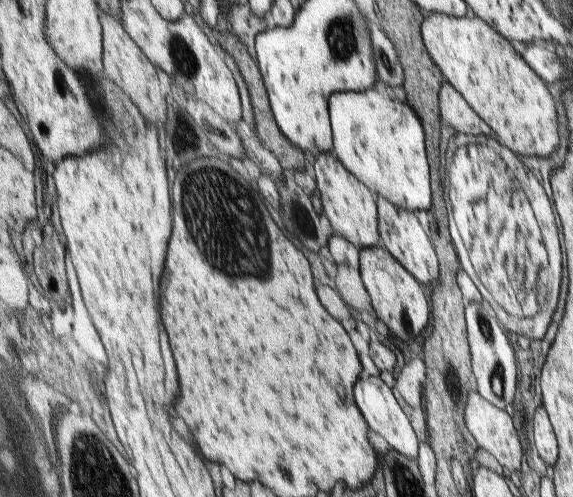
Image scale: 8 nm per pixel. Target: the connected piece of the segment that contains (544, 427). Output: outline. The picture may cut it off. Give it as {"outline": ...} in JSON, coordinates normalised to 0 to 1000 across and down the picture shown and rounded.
{"outline":[[[937,817],[930,829],[930,897],[949,936],[965,940],[972,926],[972,893],[962,853],[946,817]]]}

